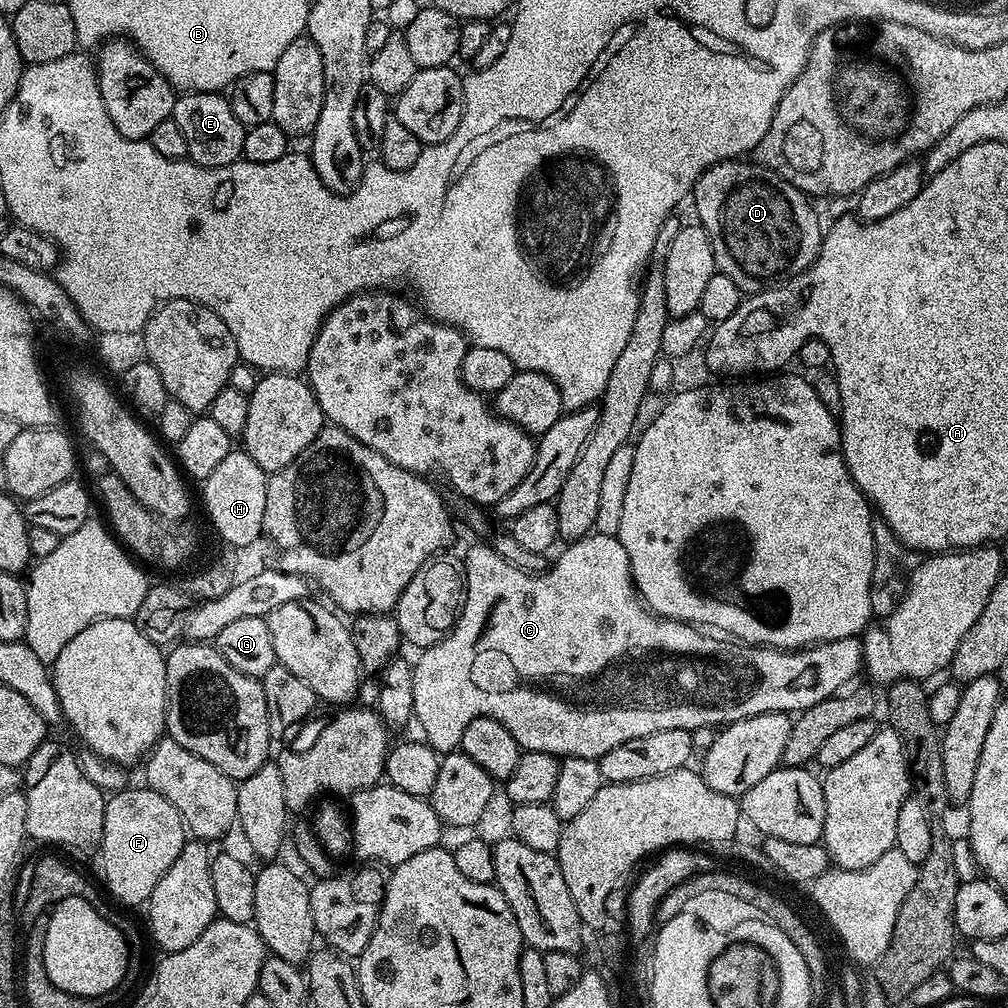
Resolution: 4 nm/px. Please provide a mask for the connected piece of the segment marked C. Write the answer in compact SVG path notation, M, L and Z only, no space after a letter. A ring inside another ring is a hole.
M589 534L582 537L580 540L576 540L569 543L564 549L565 552L561 554L557 560L551 561L550 567L547 572L541 572L539 574L533 574L530 572L523 572L518 570L514 566L510 566L510 562L506 562L506 558L502 558L496 553L495 547L486 545L487 543L480 542L477 548L472 548L468 553L465 554L464 560L462 559L462 567L464 570L464 579L466 581L464 586L464 607L460 610L460 617L456 619L456 624L453 626L452 631L447 636L441 638L437 644L430 646L429 648L423 649L419 653L420 656L417 660L414 660L414 667L412 673L414 674L414 710L412 715L415 723L420 723L420 728L423 739L427 742L430 747L438 753L447 754L449 752L455 752L460 747L462 742L462 733L466 731L466 726L470 726L470 722L474 722L474 718L494 718L500 720L502 726L506 726L506 730L510 730L510 734L514 734L514 738L520 743L521 749L530 752L549 752L552 756L557 758L563 758L565 756L577 756L578 758L590 758L591 760L599 760L602 754L606 754L606 750L614 750L614 746L622 746L622 742L630 742L630 738L642 738L642 734L654 734L658 730L682 730L694 729L698 726L710 726L716 728L717 726L727 726L738 722L739 720L745 720L751 716L757 716L758 714L770 714L771 712L786 712L789 714L799 714L805 712L810 706L814 706L818 702L822 702L826 698L837 695L845 686L851 685L856 675L861 675L862 665L864 662L864 646L860 636L851 636L850 638L838 638L837 640L831 640L825 644L814 644L806 648L797 648L795 650L785 650L782 648L762 648L759 646L753 646L743 642L737 642L731 638L721 638L716 634L705 634L697 625L684 624L681 620L671 620L665 616L657 616L656 613L652 612L647 608L644 601L641 600L639 592L636 590L636 583L632 581L632 571L630 570L630 560L626 554L626 546L622 546L619 536L602 536L599 534Z

